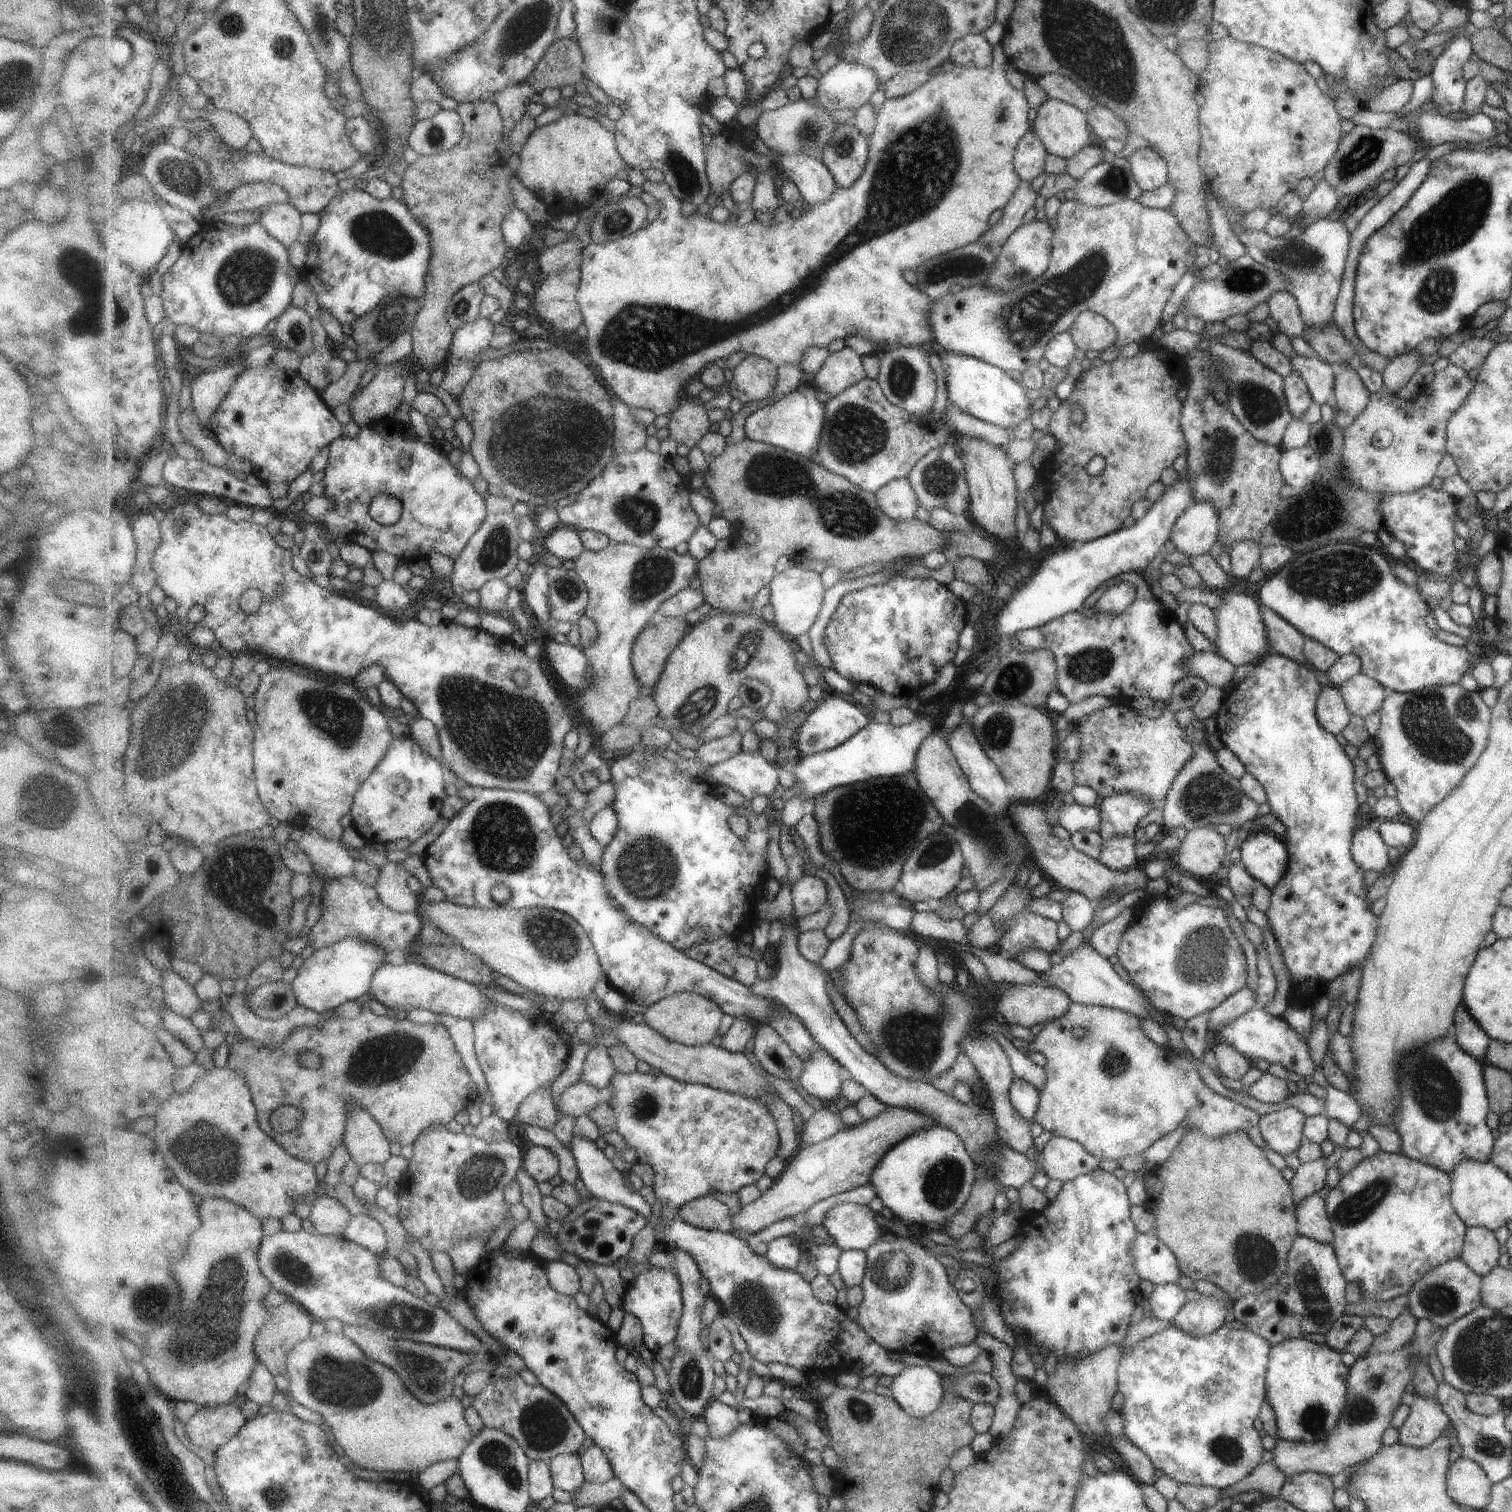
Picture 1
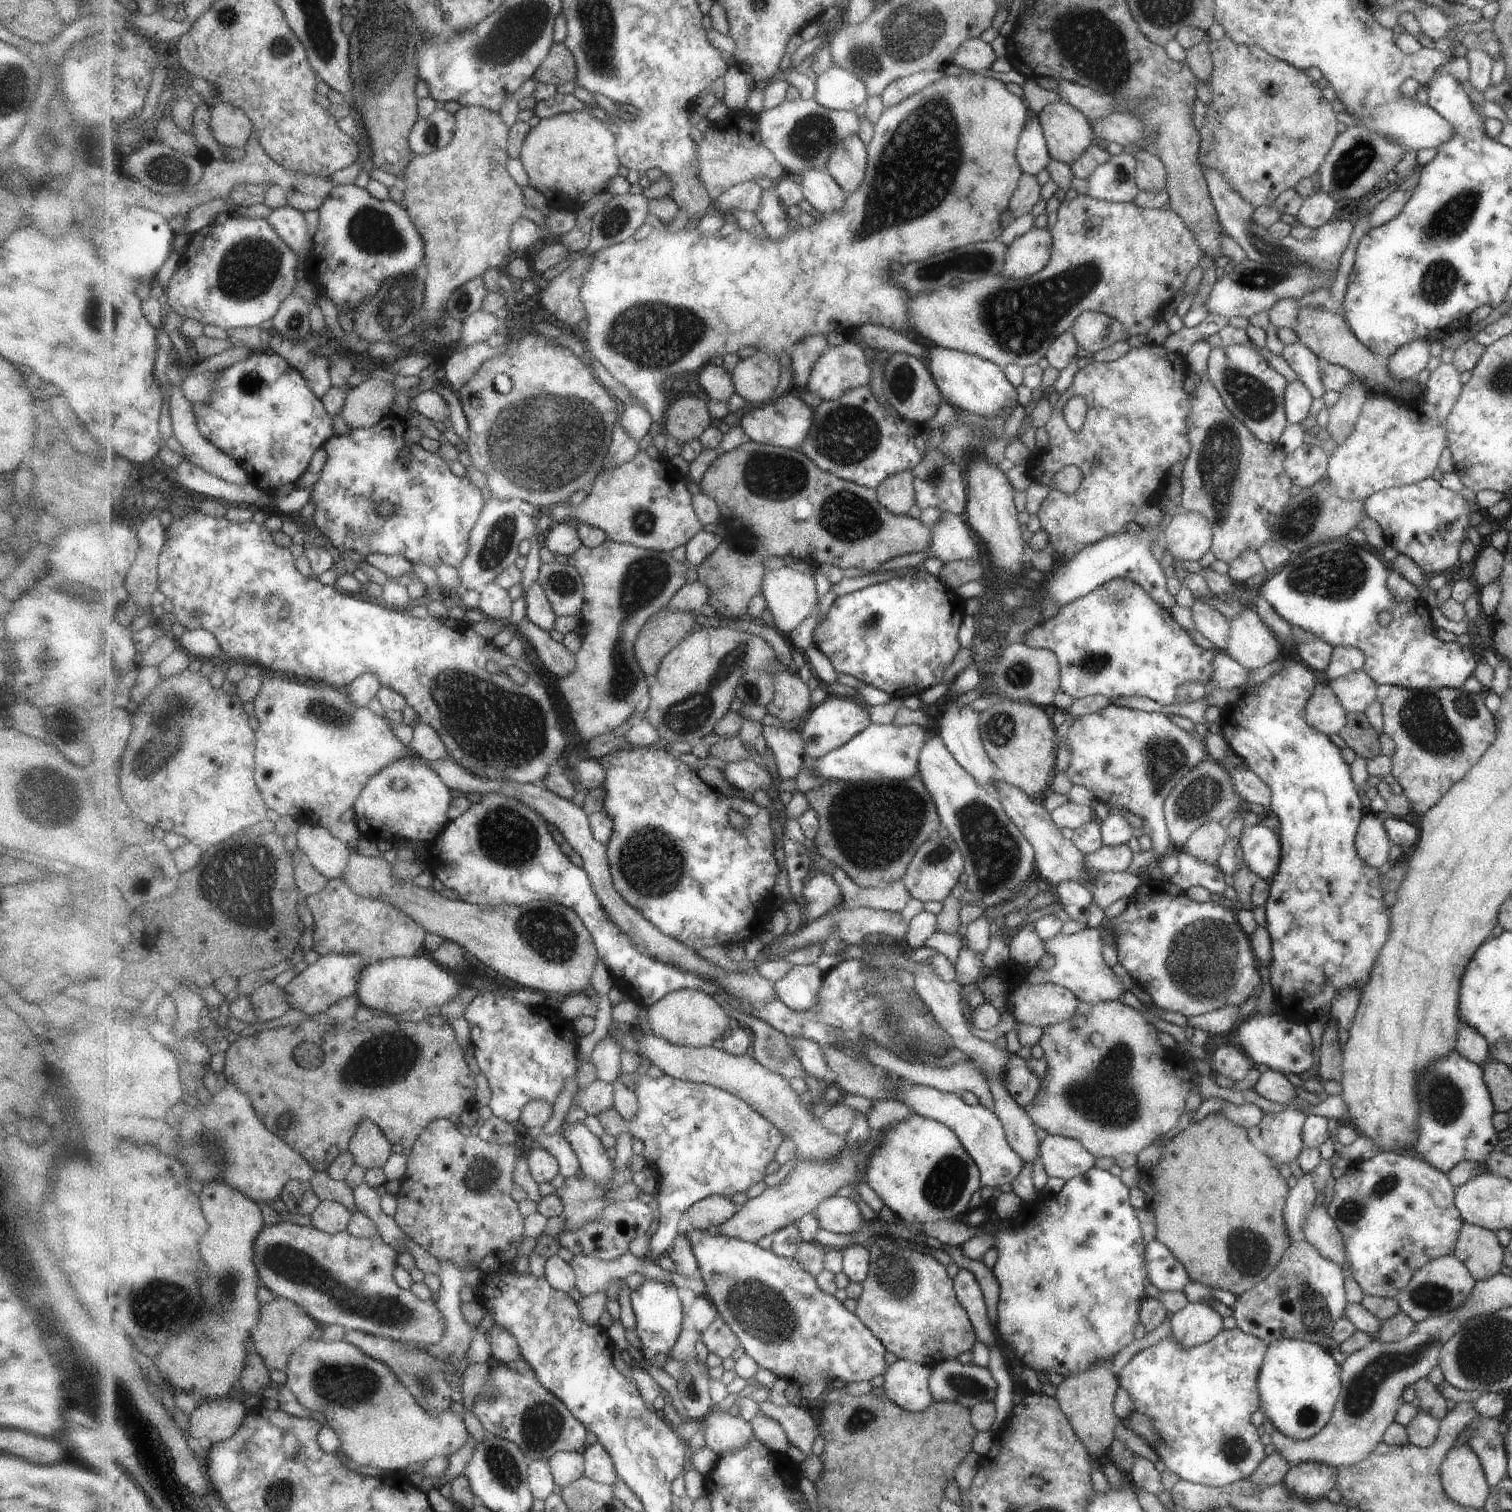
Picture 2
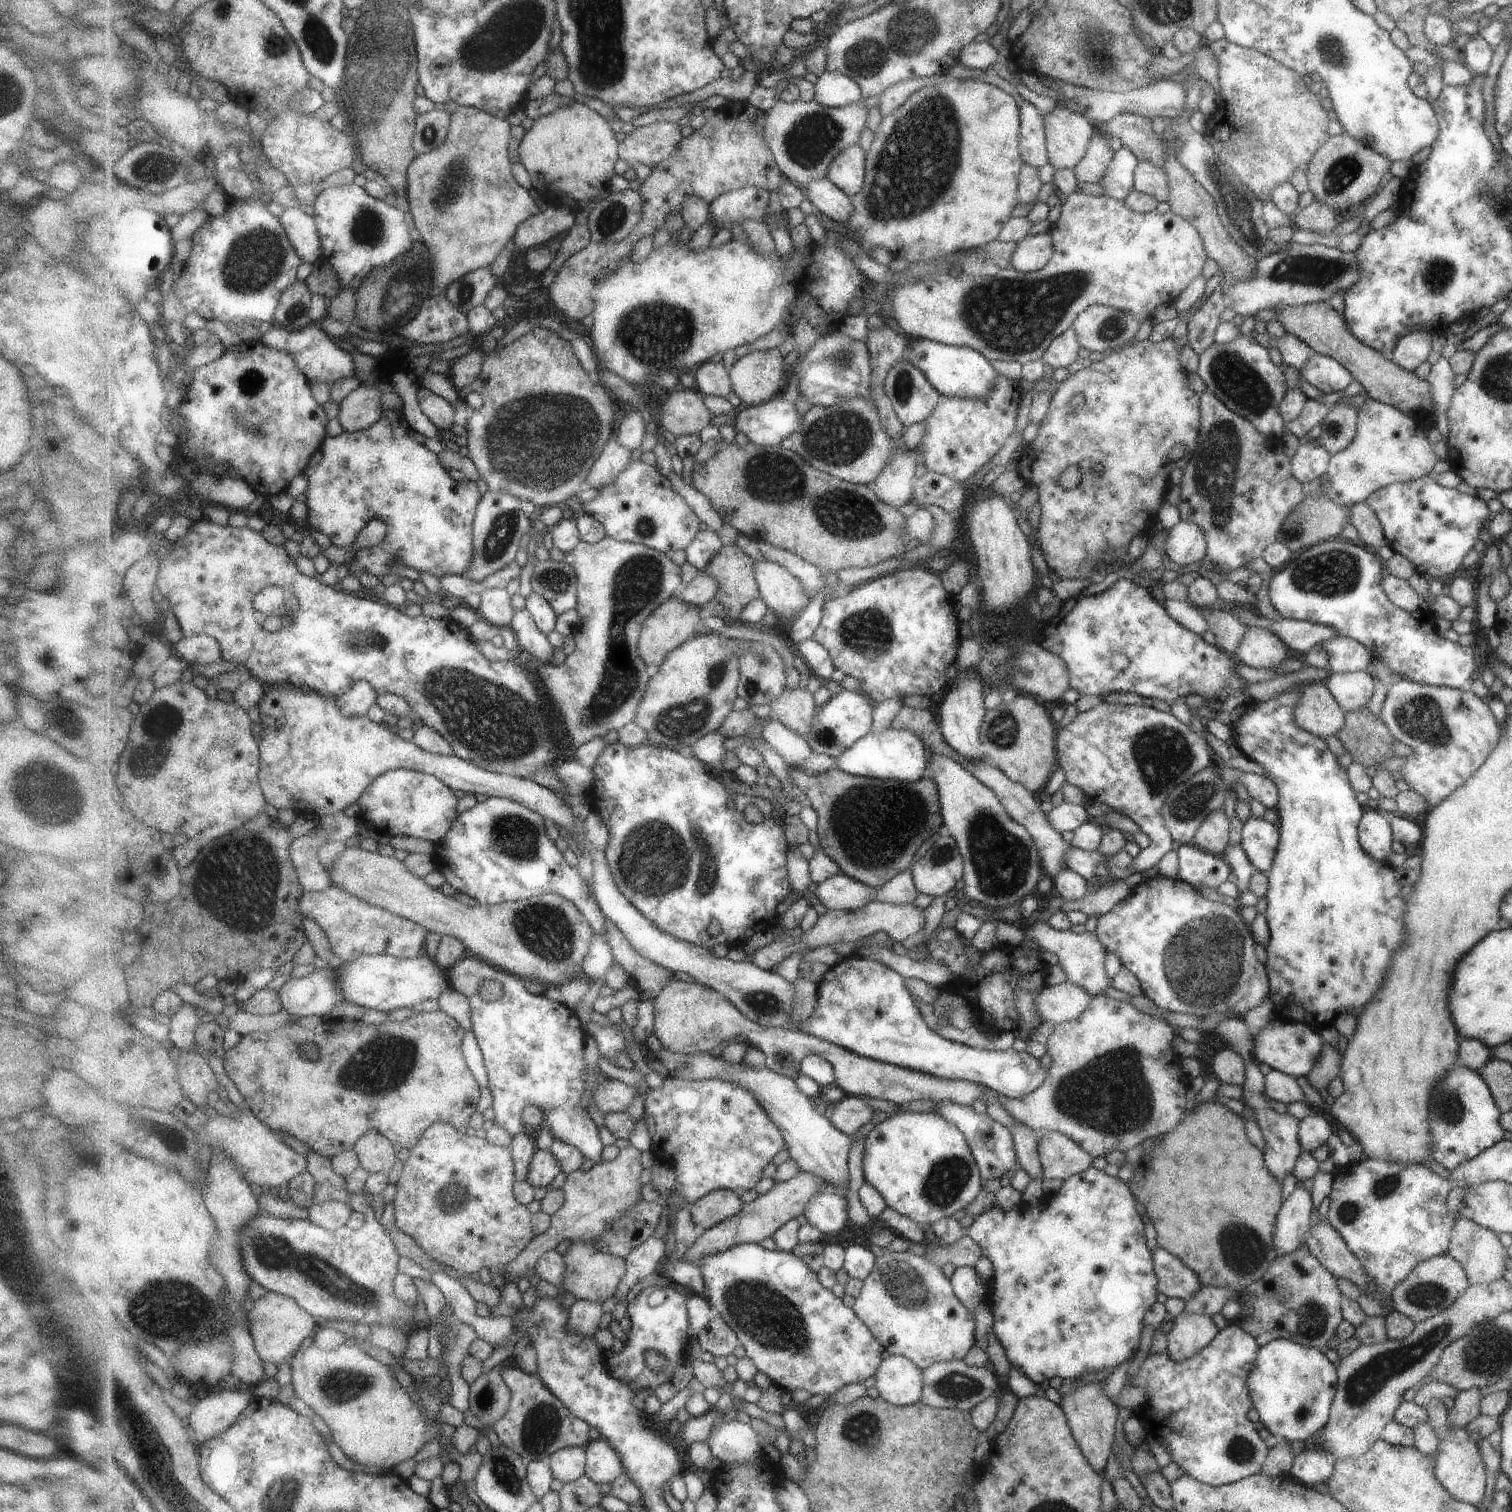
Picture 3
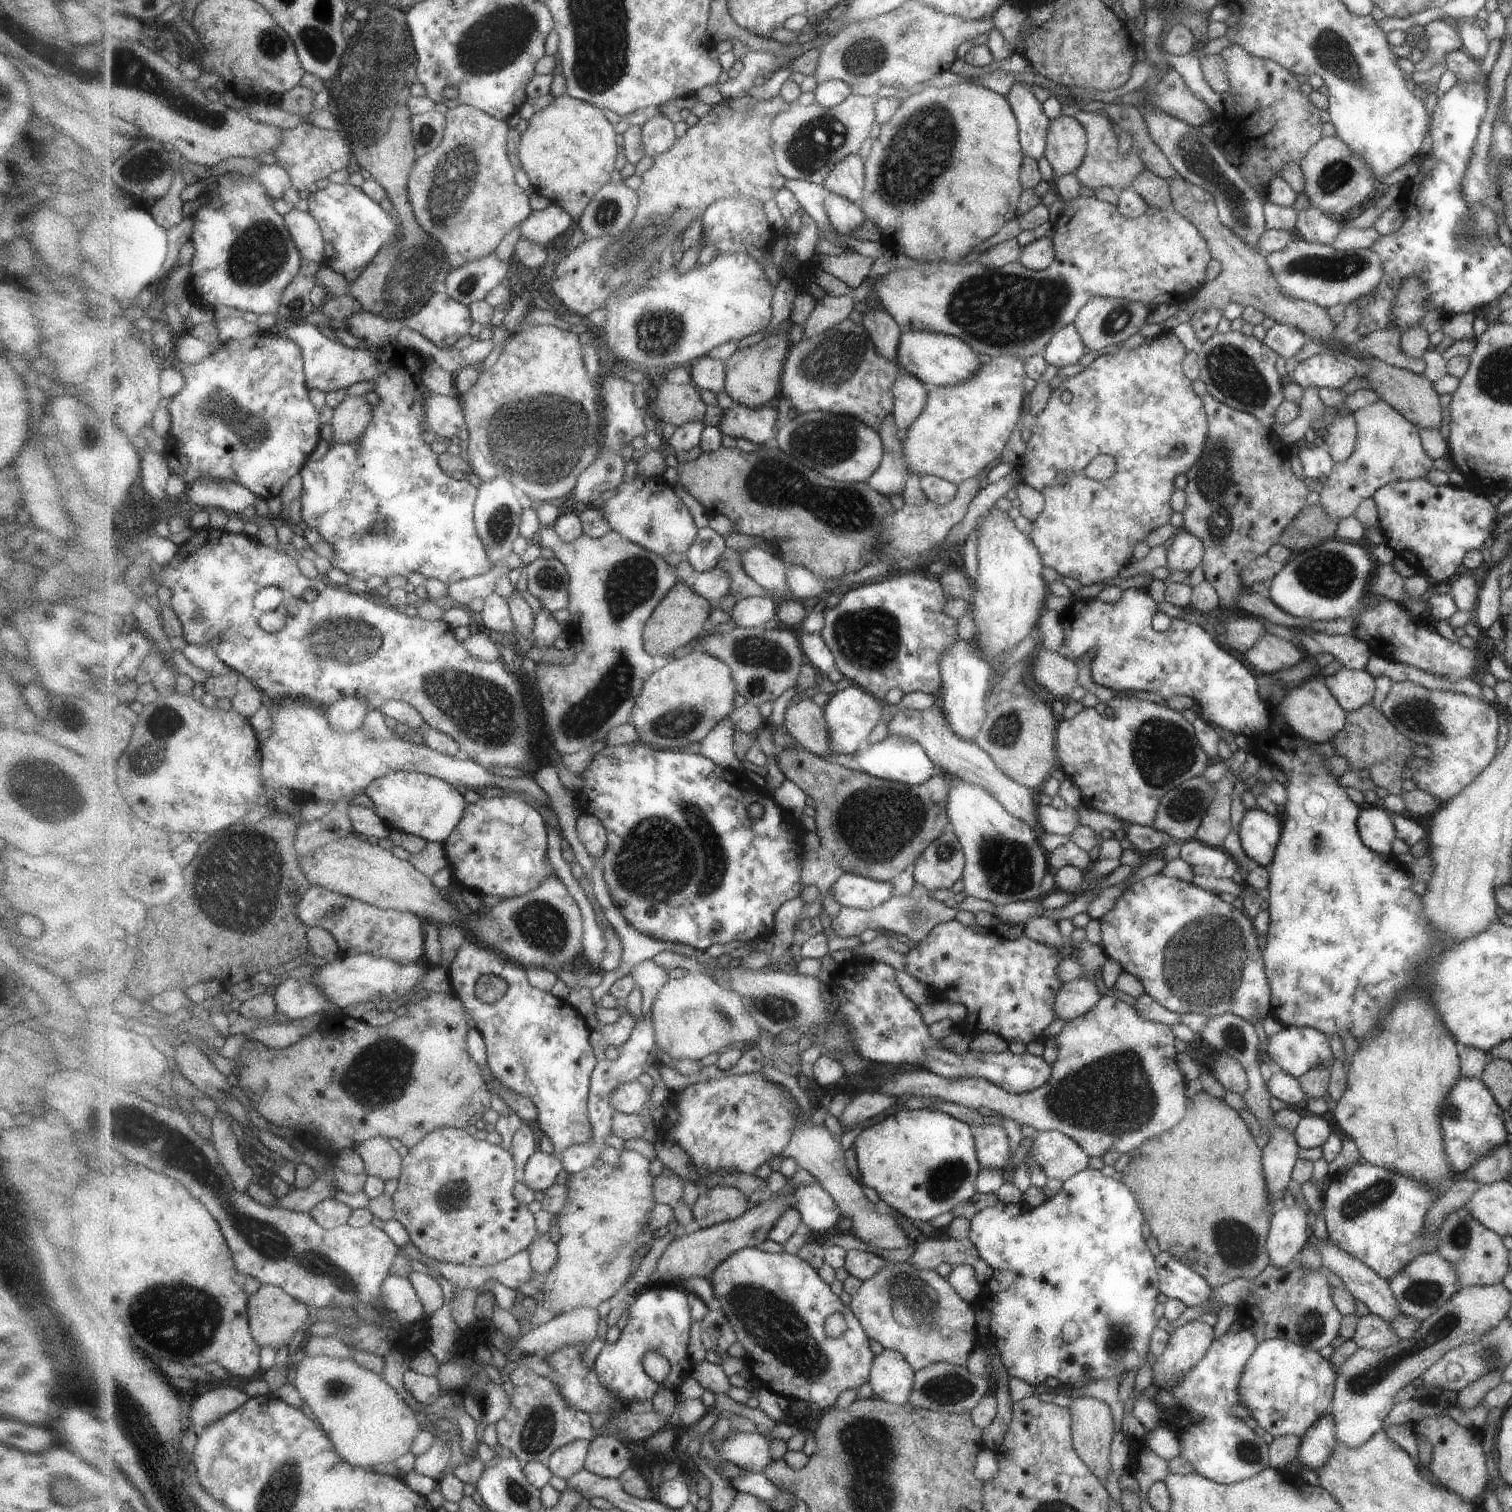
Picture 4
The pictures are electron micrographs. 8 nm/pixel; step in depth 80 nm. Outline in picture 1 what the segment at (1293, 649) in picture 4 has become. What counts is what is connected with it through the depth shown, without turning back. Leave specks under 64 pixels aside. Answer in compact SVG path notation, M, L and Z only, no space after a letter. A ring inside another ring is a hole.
M1228 589L1218 593L1222 598L1221 604L1214 610L1217 653L1236 667L1242 664L1255 664L1270 651L1265 627L1259 614L1259 605L1257 606L1257 602L1251 596L1233 594L1228 592Z

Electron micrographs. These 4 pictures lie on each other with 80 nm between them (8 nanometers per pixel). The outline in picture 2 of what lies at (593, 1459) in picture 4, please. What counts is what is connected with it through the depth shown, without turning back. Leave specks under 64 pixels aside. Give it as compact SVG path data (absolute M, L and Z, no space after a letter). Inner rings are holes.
M601 1443L587 1446L583 1453L585 1477L606 1485L613 1485L620 1479L613 1457Z

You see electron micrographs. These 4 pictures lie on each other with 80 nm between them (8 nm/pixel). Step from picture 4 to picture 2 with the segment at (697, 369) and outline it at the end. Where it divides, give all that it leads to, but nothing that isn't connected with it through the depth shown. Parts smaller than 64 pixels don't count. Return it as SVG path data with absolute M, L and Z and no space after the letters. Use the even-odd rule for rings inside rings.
M712 362L709 363L697 373L695 379L708 401L726 403L729 396L736 392L732 374L729 374L722 365L716 366Z

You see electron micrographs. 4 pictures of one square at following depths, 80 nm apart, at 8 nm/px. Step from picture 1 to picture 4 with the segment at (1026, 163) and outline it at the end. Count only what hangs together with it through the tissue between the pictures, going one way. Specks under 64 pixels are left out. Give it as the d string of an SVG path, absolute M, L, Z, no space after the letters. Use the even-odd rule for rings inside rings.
M1025 83L1012 84L1005 96L1015 117L1021 152L1036 162L1044 154L1045 134L1048 134L1050 120L1047 120L1041 104Z

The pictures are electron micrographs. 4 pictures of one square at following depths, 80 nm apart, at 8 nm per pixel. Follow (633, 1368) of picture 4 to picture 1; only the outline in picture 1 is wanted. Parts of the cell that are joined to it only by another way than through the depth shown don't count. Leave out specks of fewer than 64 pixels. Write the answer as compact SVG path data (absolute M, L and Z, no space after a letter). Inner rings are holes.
M656 1267L635 1276L635 1280L629 1284L621 1308L625 1314L634 1314L642 1322L642 1340L653 1355L658 1355L663 1346L676 1342L681 1316L684 1316L681 1285L681 1278L676 1274Z

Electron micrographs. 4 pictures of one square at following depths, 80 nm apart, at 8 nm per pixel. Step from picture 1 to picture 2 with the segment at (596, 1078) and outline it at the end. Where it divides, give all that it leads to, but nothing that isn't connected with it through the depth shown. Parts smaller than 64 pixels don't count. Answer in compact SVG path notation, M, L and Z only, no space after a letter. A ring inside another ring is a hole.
M609 1035L596 1044L590 1056L597 1070L596 1080L612 1082L622 1072L621 1044Z

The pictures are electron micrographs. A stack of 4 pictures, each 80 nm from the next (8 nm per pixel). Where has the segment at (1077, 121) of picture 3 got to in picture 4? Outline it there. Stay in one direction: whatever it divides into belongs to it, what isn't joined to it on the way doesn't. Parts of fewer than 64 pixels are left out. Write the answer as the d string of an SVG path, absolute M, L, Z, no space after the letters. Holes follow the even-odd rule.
M1061 114L1059 118L1049 121L1048 138L1044 144L1043 156L1051 167L1053 178L1073 173L1085 154L1084 128L1075 117Z

